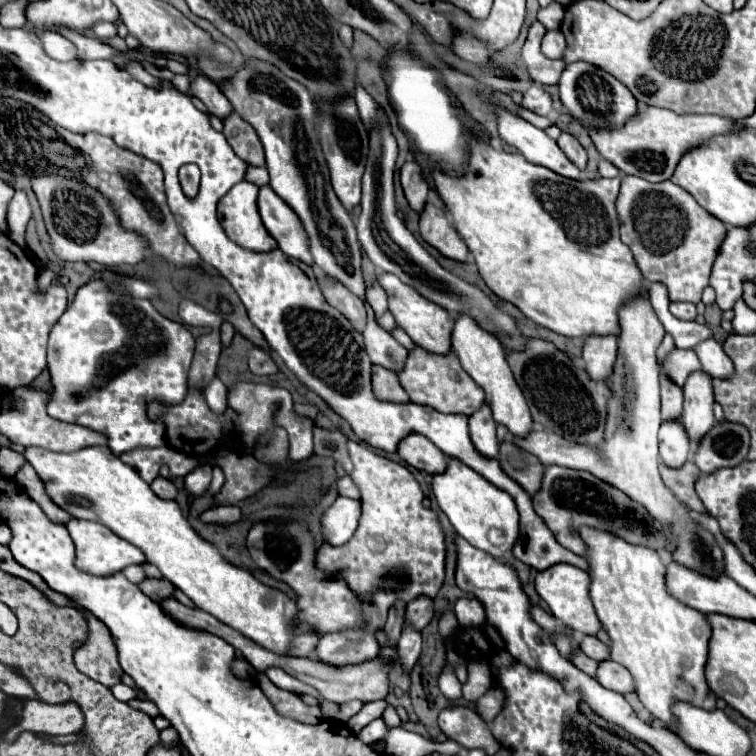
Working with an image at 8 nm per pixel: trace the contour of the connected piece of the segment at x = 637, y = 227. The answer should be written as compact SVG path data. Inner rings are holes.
M624 176L616 202L620 238L628 248L632 248L644 280L664 284L672 302L684 300L698 304L702 290L710 280L714 248L720 248L726 238L726 226L712 214L704 212L686 190L670 180L652 184L644 178Z

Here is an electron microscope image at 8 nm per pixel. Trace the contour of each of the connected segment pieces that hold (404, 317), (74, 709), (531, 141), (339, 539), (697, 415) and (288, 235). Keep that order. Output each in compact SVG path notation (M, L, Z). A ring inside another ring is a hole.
M382 274L380 276L380 284L384 286L386 294L388 294L388 304L390 304L390 312L396 318L396 324L412 338L412 342L420 348L424 348L430 354L450 354L452 352L452 330L454 330L454 318L440 306L432 304L430 300L426 300L424 296L420 296L412 286L400 282L400 278L396 278L394 274Z
M28 700L24 706L24 722L10 727L4 735L7 742L13 742L23 731L62 736L76 734L82 728L80 708L72 702L60 706L48 706L40 700Z
M498 110L498 132L500 136L514 146L528 162L550 168L552 172L572 178L572 180L582 180L582 172L564 156L564 152L558 148L556 140L552 140L544 130L532 126L520 116L514 116L508 110Z
M336 498L336 510L326 510L322 514L322 538L332 546L340 546L352 538L360 520L360 500Z
M704 372L690 374L688 382L684 384L684 414L682 414L682 426L692 442L692 446L698 446L698 442L714 428L714 414L712 414L714 394L712 394L712 378Z
M270 186L260 188L256 204L262 224L276 238L278 248L290 258L314 266L308 250L308 238L304 238L304 228L300 228L300 220L294 216L294 210L274 190L270 190Z

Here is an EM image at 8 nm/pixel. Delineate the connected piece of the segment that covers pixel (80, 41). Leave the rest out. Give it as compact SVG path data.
M65 27L53 28L52 30L60 33L70 41L73 41L78 50L78 59L82 61L111 59L113 55L116 55L119 52L119 50L110 47L97 39L82 36L78 32Z

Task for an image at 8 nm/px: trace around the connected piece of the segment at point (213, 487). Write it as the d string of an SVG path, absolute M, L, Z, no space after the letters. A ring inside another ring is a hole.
M216 466L216 468L214 468L214 472L212 472L212 482L210 482L210 486L208 486L208 490L206 490L206 492L208 492L208 494L212 494L212 496L216 496L216 494L222 490L224 480L226 480L226 478L224 478L224 472Z

